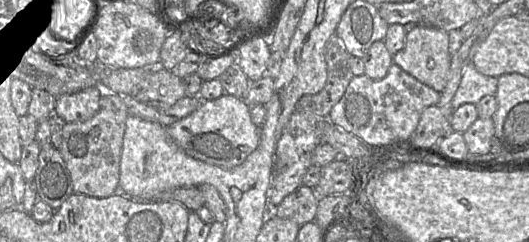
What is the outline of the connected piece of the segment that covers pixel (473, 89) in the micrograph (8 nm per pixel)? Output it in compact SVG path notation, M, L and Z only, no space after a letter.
M470 61L462 69L459 86L451 101L453 110L465 103L477 104L486 95L497 91L498 78L481 74Z

